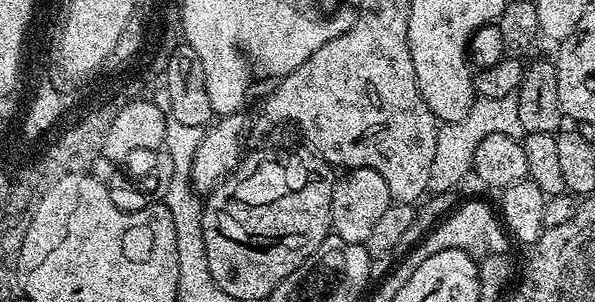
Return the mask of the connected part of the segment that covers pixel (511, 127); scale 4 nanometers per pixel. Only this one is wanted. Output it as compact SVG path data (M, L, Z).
M515 95L493 99L473 98L470 113L466 113L462 121L440 123L437 126L434 165L428 191L440 195L443 191L458 186L463 181L464 174L467 176L472 170L474 149L478 149L478 141L482 141L482 137L490 137L490 133L506 133L506 137L523 140L526 132L522 129L522 120L518 118L518 101Z

